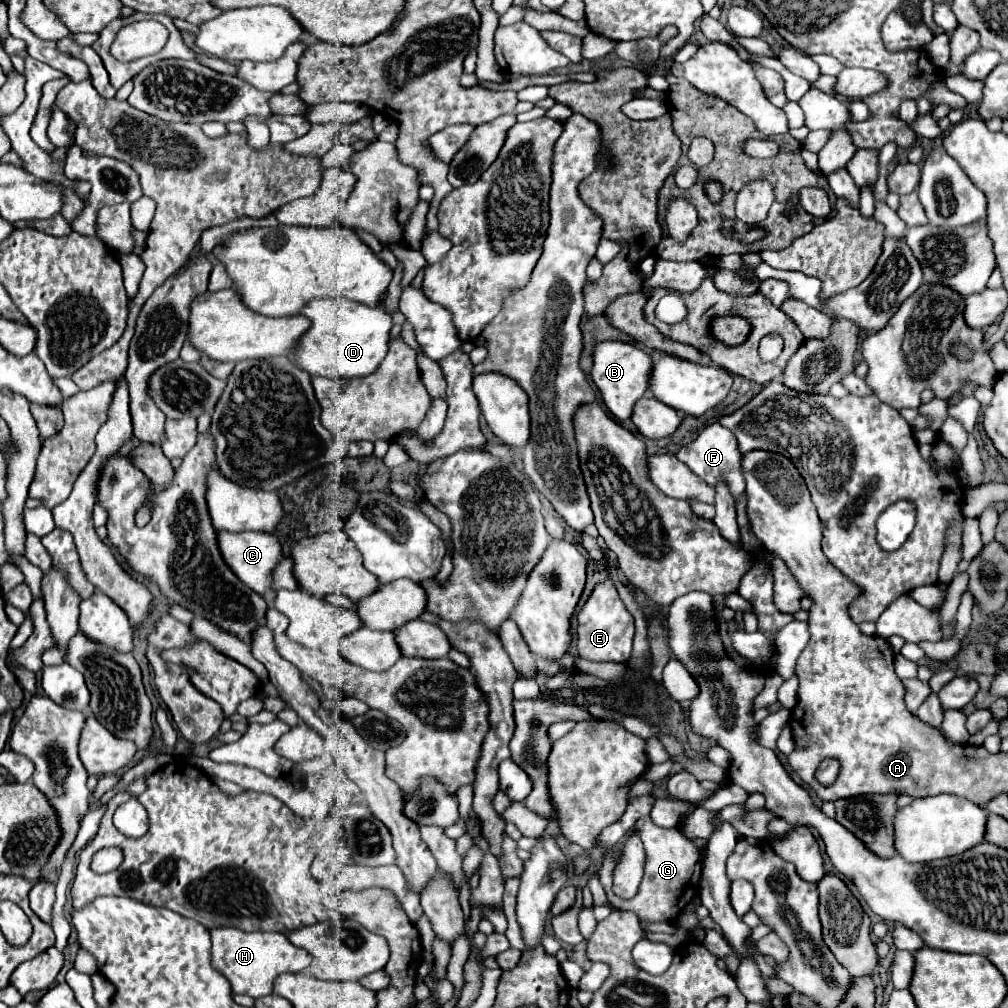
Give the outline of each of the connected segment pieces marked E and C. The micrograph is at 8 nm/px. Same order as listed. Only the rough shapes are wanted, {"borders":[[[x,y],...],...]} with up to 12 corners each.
{"borders":[[[612,580],[578,612],[578,652],[626,662],[634,618]],[[216,530],[228,568],[258,594],[282,560],[274,534]]]}

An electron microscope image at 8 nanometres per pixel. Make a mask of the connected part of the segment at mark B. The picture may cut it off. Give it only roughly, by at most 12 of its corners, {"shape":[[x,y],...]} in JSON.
{"shape":[[606,340],[592,356],[602,402],[626,420],[648,390],[650,356]]}

